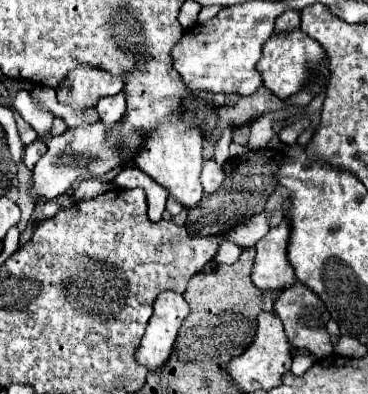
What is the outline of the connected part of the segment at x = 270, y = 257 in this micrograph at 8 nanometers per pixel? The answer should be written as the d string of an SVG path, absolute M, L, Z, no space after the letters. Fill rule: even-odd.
M284 217L284 221L278 227L272 227L258 243L256 243L256 265L252 269L252 281L262 291L270 289L284 289L290 287L296 281L294 269L288 261L288 241L290 241L290 221Z

